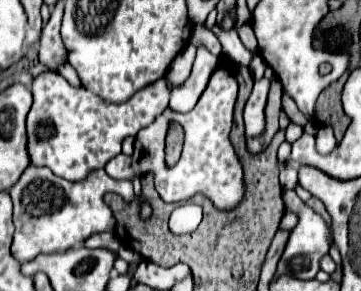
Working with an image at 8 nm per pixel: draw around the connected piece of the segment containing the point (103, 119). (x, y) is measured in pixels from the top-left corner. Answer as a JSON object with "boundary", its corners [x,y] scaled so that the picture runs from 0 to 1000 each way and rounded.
{"boundary":[[[158,244],[108,251],[86,292],[91,368],[75,395],[75,526],[86,567],[136,574],[186,622],[230,622],[252,588],[285,581],[302,546],[335,526],[346,471],[374,471],[457,381],[468,306],[474,285],[452,265],[335,361],[291,361],[241,306],[191,292]]]}

